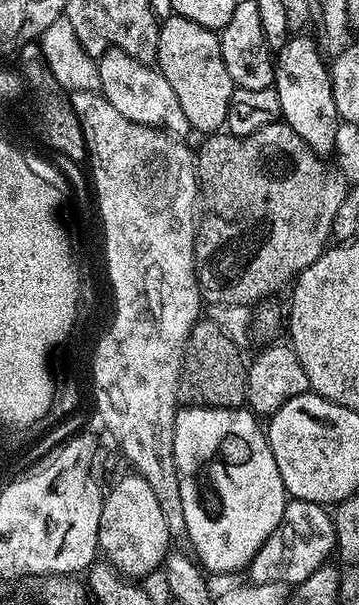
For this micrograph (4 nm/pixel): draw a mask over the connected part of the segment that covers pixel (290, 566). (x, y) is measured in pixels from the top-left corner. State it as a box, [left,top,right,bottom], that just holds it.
[247,499,337,586]

